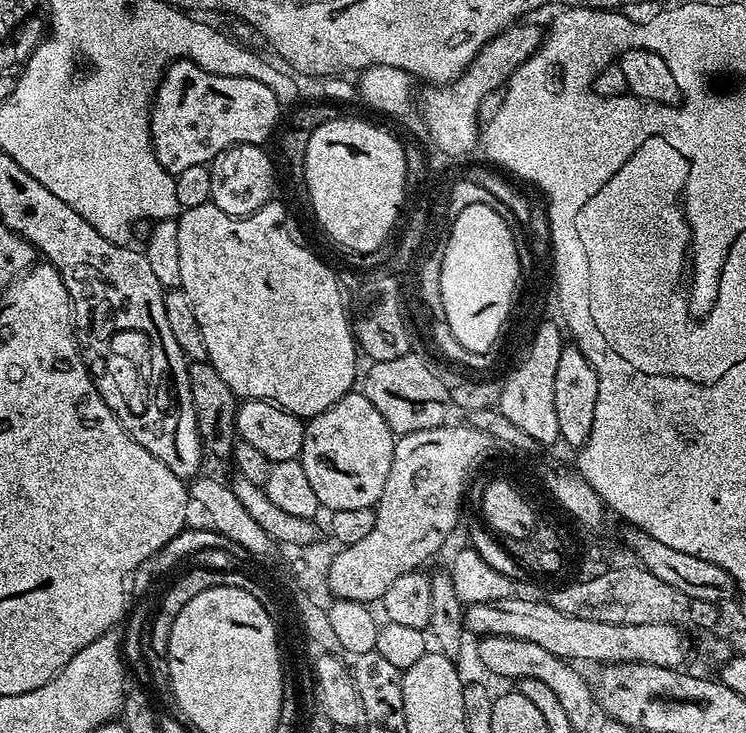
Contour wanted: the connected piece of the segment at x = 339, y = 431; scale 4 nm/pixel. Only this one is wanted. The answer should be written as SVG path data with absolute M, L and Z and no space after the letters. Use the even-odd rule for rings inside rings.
M353 390L347 392L338 402L334 402L334 406L330 406L326 410L322 410L322 414L311 417L304 425L304 441L302 442L302 450L298 457L302 470L306 470L306 478L310 478L310 486L314 486L314 494L318 494L321 505L325 509L337 512L338 510L362 510L363 508L371 508L376 505L382 498L382 490L386 490L386 478L389 477L391 458L394 457L394 448L397 437L390 430L390 426L386 426L386 418L382 418L382 414L378 414L378 410L374 410L374 406L370 402L370 398L366 398L363 391Z

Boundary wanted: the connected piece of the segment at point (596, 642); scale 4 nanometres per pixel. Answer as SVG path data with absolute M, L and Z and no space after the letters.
M507 598L505 600L498 600L494 602L486 601L486 602L482 602L481 604L469 604L467 605L467 607L463 609L463 615L464 615L465 629L467 629L467 631L471 633L471 635L473 632L474 634L473 637L479 638L481 636L501 636L502 638L514 638L515 640L525 640L526 642L534 642L534 646L542 646L542 650L550 650L550 654L554 654L558 658L562 658L563 660L567 660L569 662L581 662L580 660L585 660L585 662L588 664L596 664L595 666L603 666L606 664L649 664L650 666L662 666L663 668L675 668L677 670L680 670L680 669L683 669L685 665L689 663L689 660L690 660L690 654L688 654L688 642L690 646L689 637L688 637L688 640L686 637L684 637L685 629L683 627L680 627L674 624L647 624L646 626L630 626L629 624L615 624L614 622L586 622L586 618L574 618L570 614L562 614L562 610L554 610L554 606L552 604L549 604L548 601L526 602L526 601L515 599L515 598Z

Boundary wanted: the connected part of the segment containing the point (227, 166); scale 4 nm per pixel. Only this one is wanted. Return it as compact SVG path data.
M231 144L226 150L219 152L208 164L210 170L210 203L218 206L231 216L253 216L259 208L266 206L273 199L272 191L278 188L278 168L272 165L270 157L264 153L265 149L259 144Z

